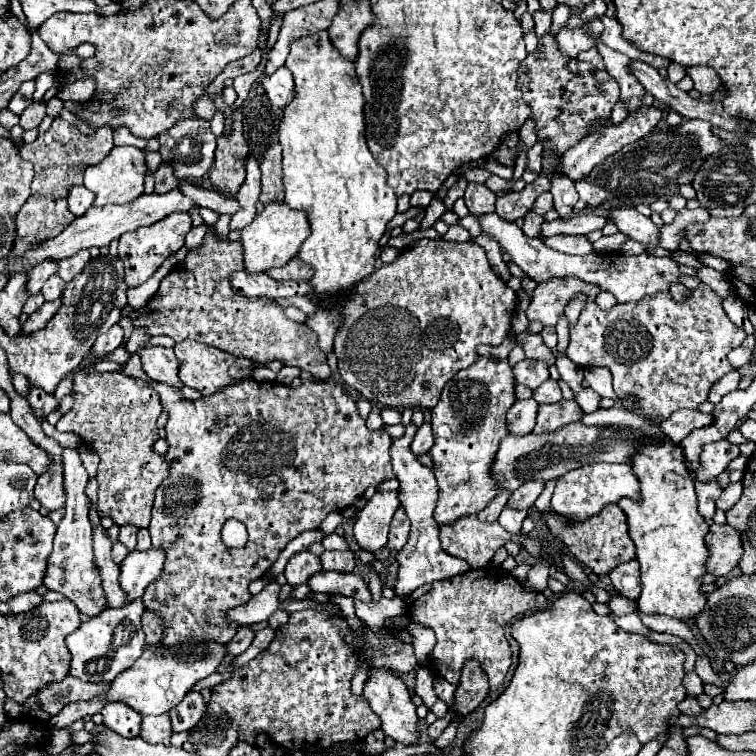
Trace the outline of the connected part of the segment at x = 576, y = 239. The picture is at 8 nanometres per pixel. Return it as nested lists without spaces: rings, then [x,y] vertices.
[[[554,236],[554,238],[548,238],[544,242],[550,248],[560,250],[564,254],[580,254],[580,256],[586,256],[586,254],[592,254],[594,252],[592,242],[586,236]]]

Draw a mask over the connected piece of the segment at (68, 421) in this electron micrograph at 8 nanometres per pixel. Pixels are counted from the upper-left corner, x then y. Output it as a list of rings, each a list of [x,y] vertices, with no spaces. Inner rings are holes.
[[[80,372],[74,380],[74,406],[60,418],[56,428],[60,432],[76,432],[88,446],[92,446],[100,456],[98,466],[98,514],[112,518],[116,524],[148,526],[152,514],[154,492],[168,474],[168,462],[162,454],[154,452],[154,442],[158,440],[156,418],[162,406],[158,394],[150,390],[142,380],[130,378],[122,372]]]

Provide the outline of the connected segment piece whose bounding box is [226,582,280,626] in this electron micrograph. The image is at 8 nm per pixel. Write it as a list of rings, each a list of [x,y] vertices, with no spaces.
[[[270,582],[270,584],[264,586],[264,590],[260,594],[252,596],[246,604],[228,610],[226,620],[236,622],[238,626],[248,626],[248,624],[254,624],[254,622],[268,620],[268,616],[280,606],[278,594],[280,594],[280,584]]]

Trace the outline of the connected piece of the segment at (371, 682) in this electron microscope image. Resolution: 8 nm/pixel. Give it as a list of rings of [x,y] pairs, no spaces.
[[[382,668],[370,670],[370,676],[364,682],[364,698],[368,700],[372,712],[382,720],[382,730],[386,732],[386,736],[404,744],[416,744],[416,706],[412,704],[408,686],[400,676]]]

